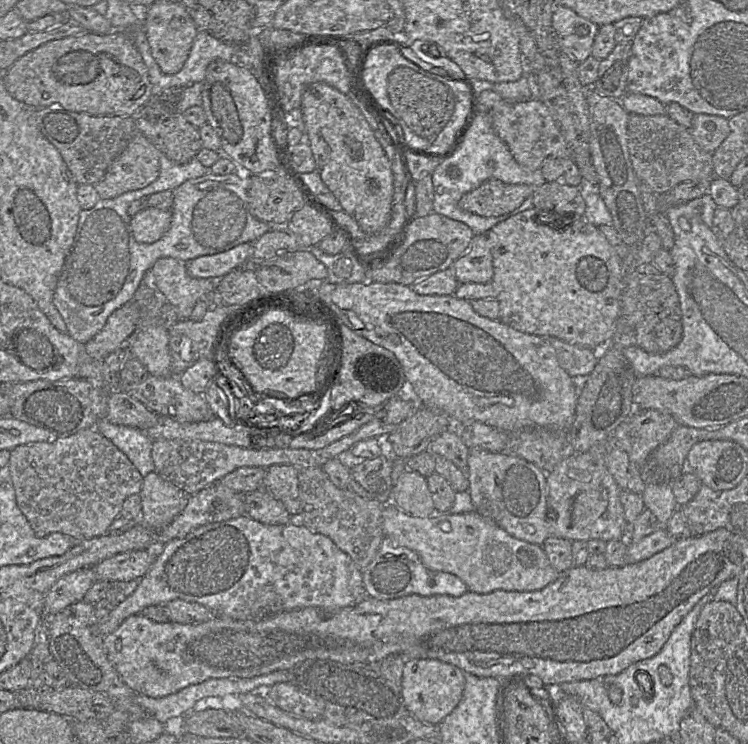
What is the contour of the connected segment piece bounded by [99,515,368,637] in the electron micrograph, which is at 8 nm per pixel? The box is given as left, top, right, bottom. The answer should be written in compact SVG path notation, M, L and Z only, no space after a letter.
M241 515L225 521L202 525L189 532L185 537L173 539L166 543L162 548L162 552L156 557L149 571L142 577L137 589L129 597L120 602L105 620L99 620L99 633L103 637L106 637L116 630L129 616L141 613L148 606L164 605L176 599L199 603L217 615L224 615L234 620L263 620L282 612L306 607L340 610L354 606L361 602L365 597L368 597L365 594L362 577L362 571L357 568L349 555L340 550L327 536L312 532L304 526L295 526L291 523L285 525L265 525L247 515Z

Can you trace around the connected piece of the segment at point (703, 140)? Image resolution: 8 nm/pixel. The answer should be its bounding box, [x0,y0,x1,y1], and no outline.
[689,114,729,153]

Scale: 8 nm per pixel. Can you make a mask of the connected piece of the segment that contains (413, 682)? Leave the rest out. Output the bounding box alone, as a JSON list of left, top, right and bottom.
[402,659,464,725]

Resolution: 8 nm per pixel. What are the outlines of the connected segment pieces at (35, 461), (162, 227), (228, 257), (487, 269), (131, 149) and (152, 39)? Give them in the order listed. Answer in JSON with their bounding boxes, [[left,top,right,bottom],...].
[[8,428,144,541],[130,207,172,244],[185,243,253,280],[452,235,493,284],[94,133,161,199],[143,1,199,75]]

